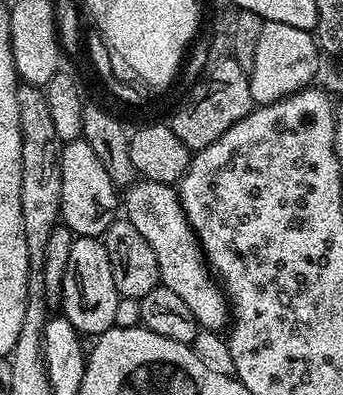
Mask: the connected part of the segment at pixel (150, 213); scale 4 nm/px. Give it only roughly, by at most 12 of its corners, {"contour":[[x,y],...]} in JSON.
{"contour":[[138,181],[123,215],[159,261],[160,286],[198,328],[224,332],[231,303],[178,188]]}

